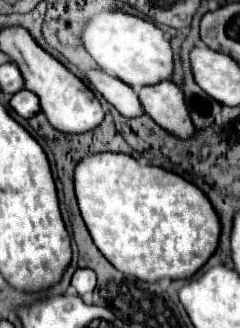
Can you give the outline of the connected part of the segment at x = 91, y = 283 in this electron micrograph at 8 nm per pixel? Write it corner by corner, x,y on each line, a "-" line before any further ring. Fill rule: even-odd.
79,268
75,274
73,274
73,280
71,280
71,286
77,290
77,294
87,294
87,292
93,292
95,288
95,272
89,270
89,268

